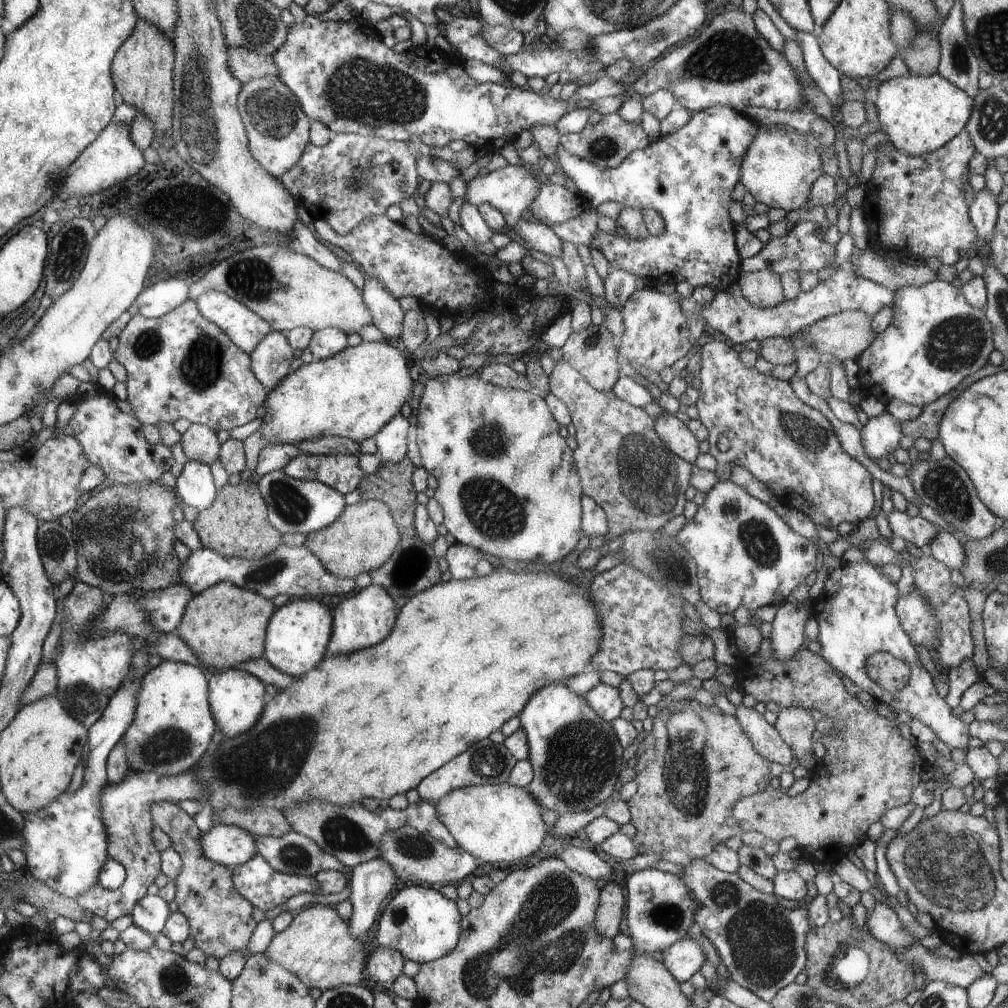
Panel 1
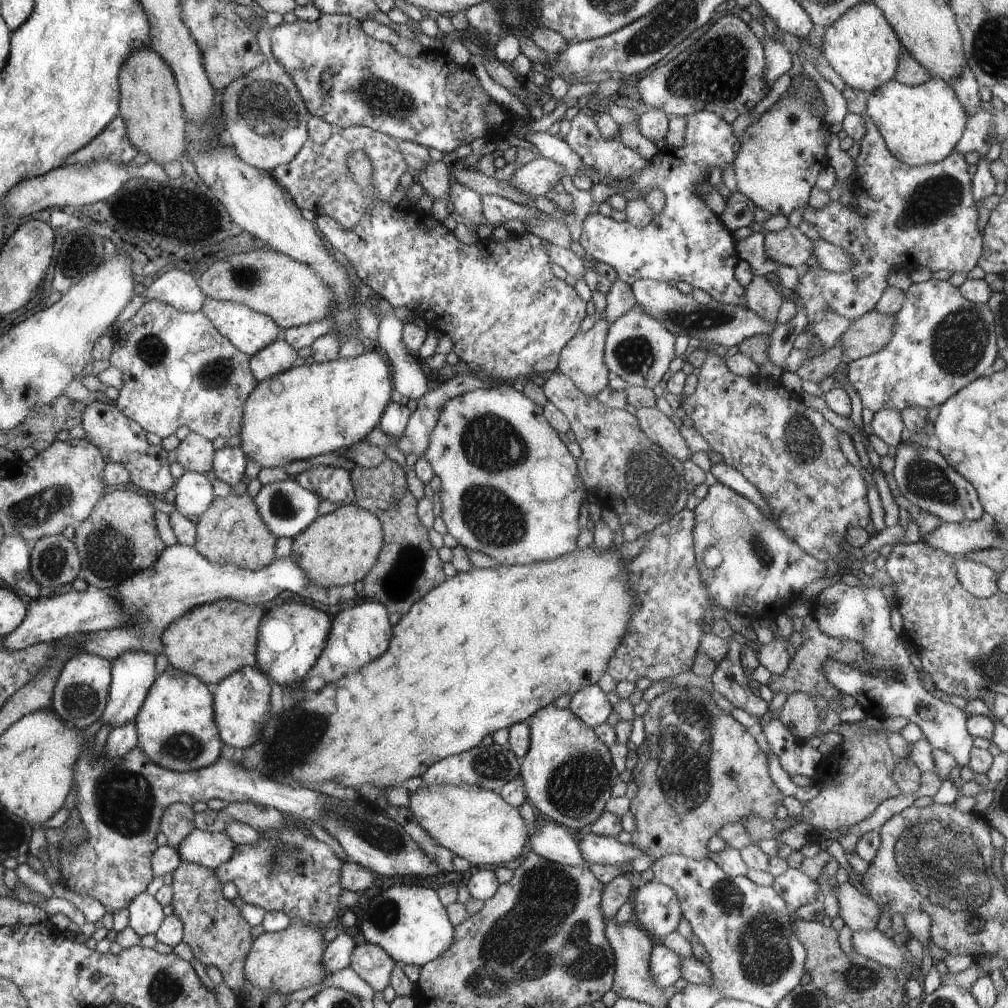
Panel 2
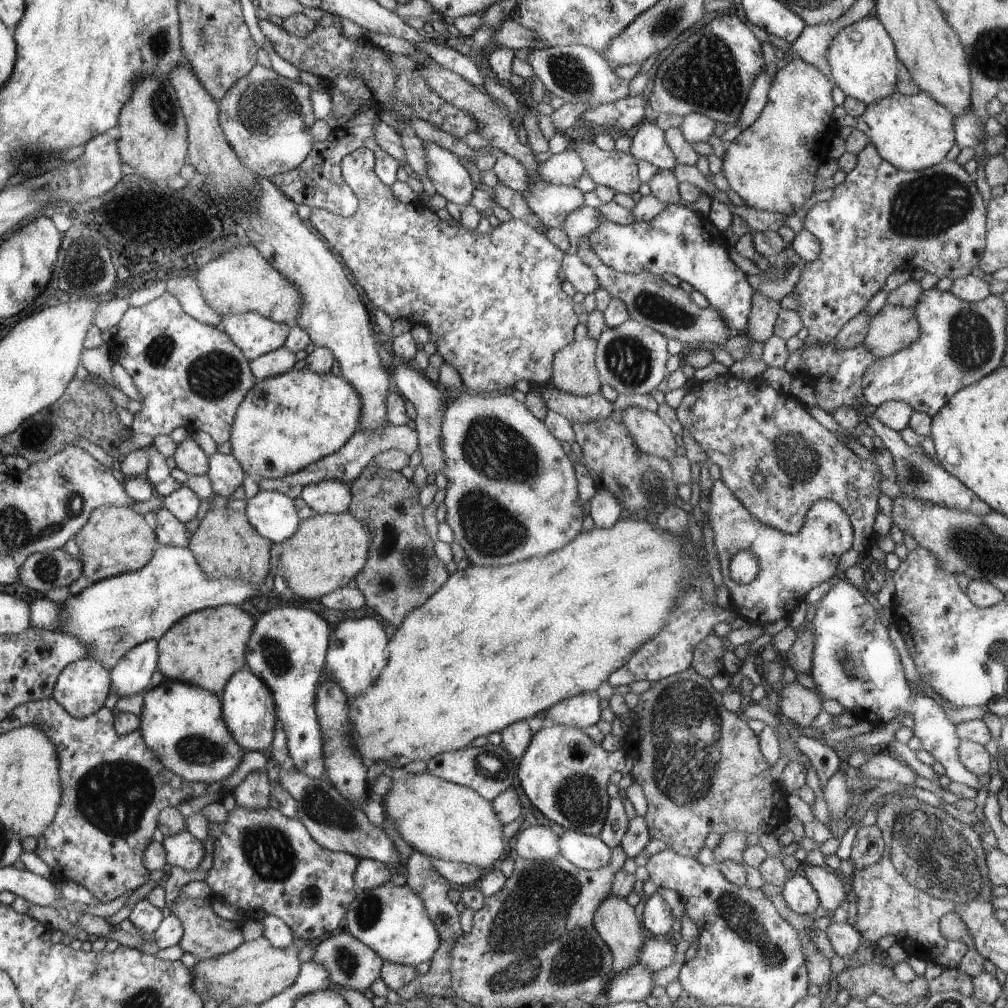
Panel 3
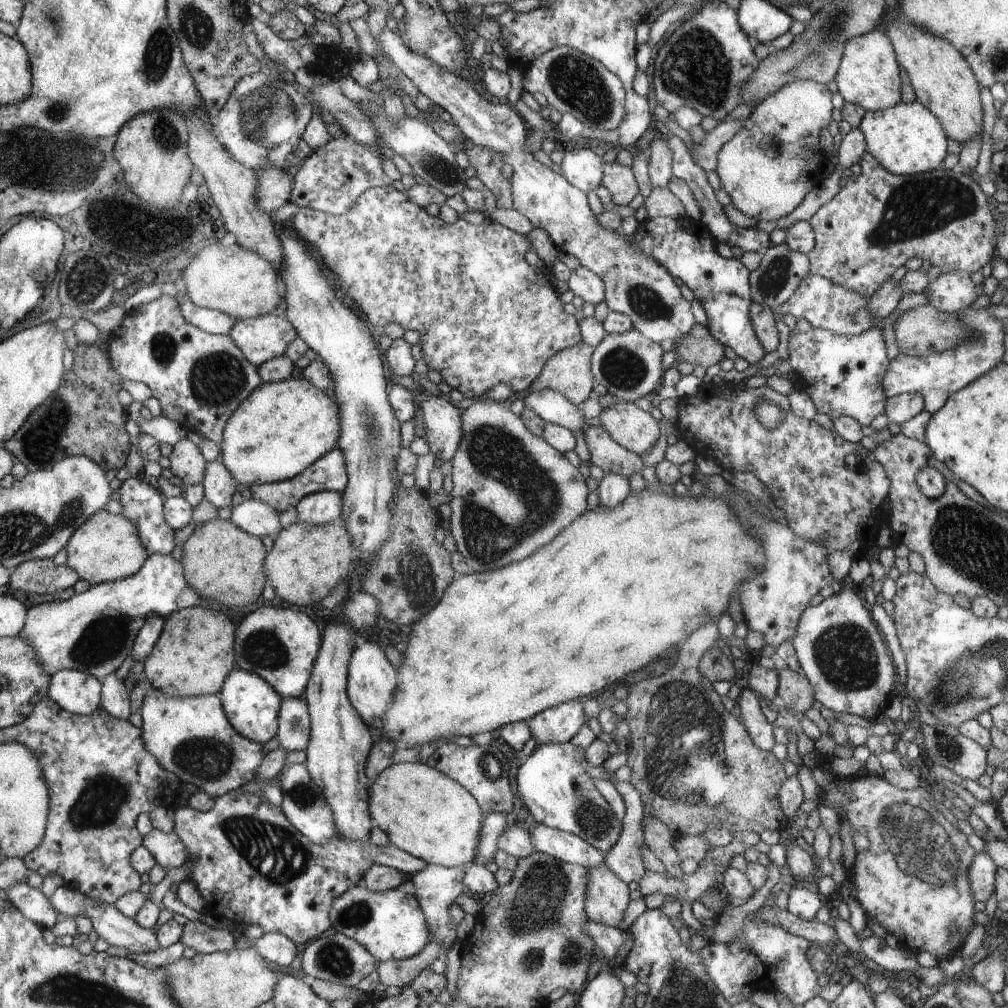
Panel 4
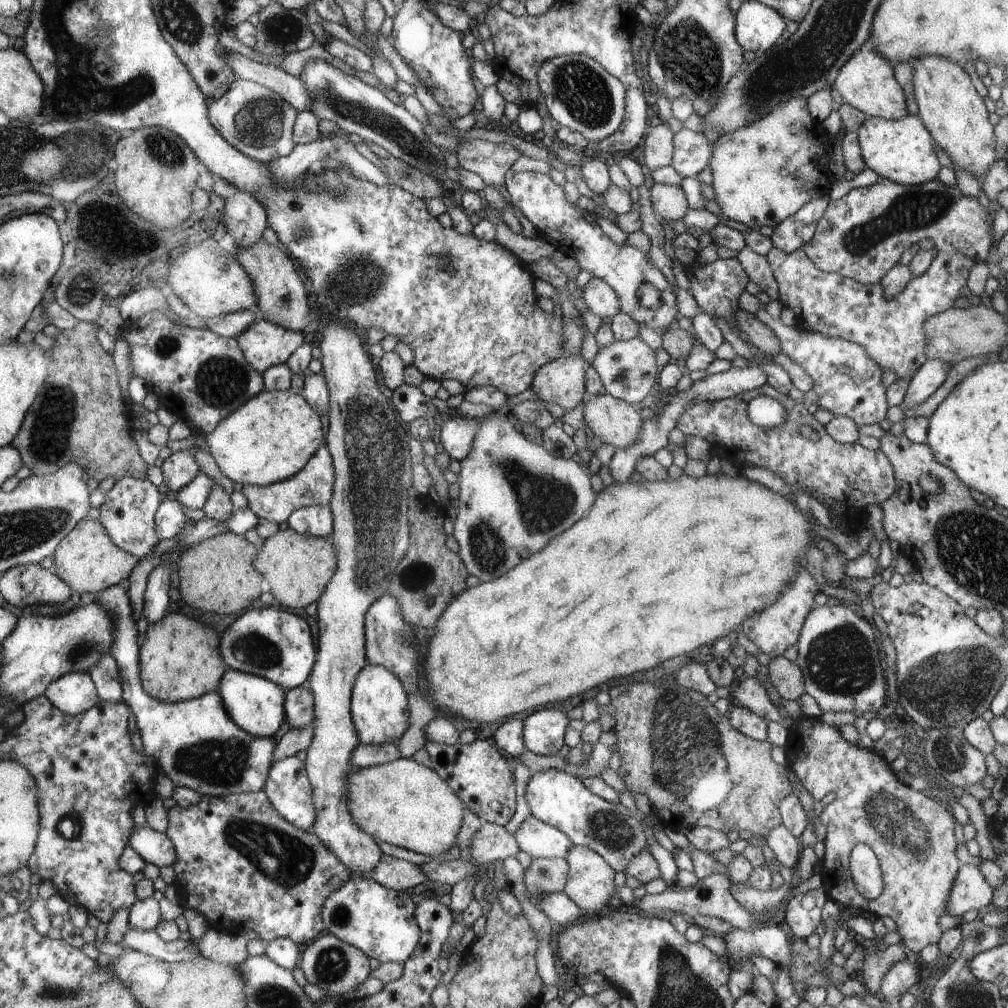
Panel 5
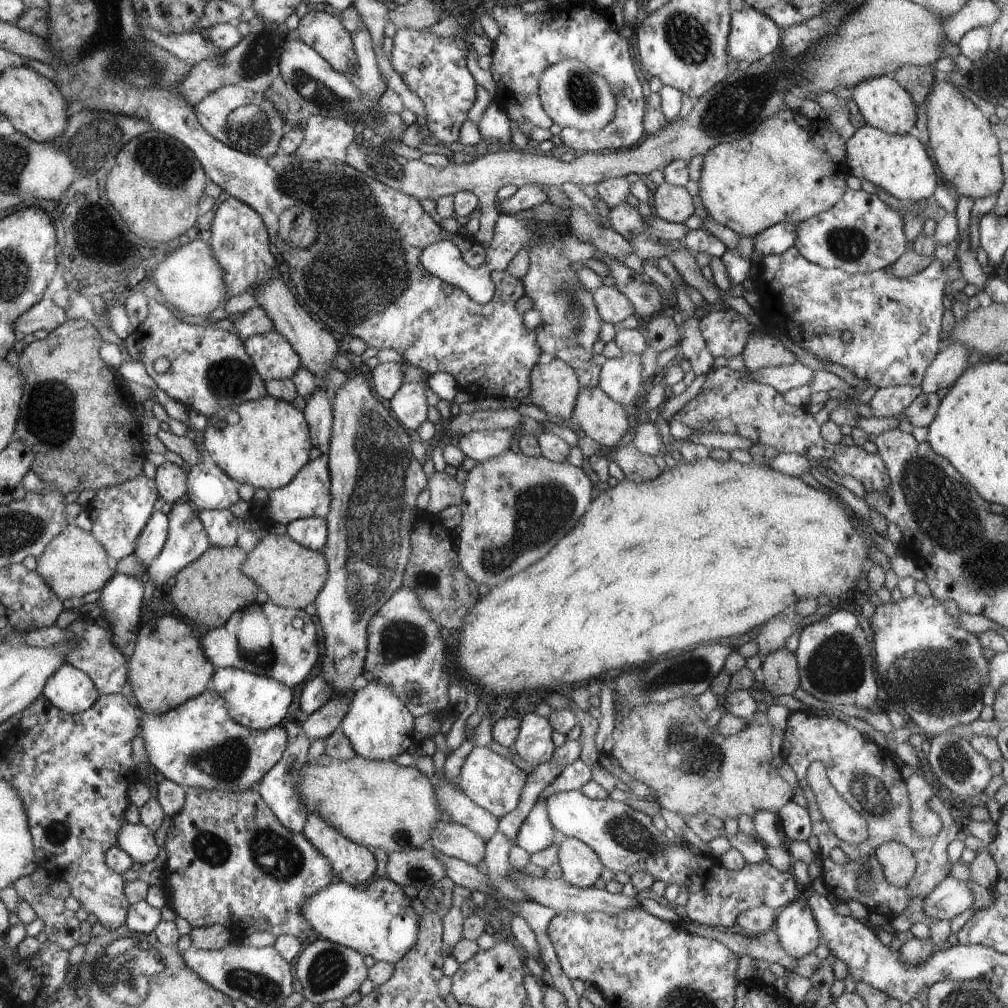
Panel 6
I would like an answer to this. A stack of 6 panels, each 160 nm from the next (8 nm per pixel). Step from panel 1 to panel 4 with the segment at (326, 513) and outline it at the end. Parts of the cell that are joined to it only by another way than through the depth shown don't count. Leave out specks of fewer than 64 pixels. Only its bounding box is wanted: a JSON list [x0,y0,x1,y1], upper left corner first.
[231,498,282,538]

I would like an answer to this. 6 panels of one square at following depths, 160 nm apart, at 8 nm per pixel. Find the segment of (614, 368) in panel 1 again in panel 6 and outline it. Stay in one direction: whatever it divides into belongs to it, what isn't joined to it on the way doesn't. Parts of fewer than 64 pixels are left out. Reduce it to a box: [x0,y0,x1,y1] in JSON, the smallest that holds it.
[528,359,580,421]

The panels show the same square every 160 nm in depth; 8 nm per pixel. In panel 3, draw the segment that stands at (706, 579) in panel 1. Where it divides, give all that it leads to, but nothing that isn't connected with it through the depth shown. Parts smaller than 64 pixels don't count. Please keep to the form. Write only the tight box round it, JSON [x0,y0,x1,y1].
[710,479,853,626]

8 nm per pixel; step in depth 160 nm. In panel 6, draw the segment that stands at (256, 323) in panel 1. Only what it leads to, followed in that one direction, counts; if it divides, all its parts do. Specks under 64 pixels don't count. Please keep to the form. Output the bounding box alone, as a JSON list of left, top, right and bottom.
[243,331,302,382]

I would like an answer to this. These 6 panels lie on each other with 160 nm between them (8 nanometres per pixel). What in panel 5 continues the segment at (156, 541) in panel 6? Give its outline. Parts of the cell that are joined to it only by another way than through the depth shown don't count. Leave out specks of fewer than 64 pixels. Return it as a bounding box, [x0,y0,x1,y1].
[154,496,188,541]

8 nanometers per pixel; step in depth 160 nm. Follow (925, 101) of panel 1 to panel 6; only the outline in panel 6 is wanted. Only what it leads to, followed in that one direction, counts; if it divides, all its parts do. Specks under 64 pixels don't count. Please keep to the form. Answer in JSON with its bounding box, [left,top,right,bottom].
[845,124,938,203]

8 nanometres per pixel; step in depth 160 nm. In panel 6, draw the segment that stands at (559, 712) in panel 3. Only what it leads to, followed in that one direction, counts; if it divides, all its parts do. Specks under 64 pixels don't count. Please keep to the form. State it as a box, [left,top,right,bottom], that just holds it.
[513,712,556,766]

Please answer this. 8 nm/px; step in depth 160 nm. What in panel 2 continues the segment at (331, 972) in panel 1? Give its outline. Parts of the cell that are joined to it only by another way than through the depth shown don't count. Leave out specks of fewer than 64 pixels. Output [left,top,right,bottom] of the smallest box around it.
[245,921,332,995]

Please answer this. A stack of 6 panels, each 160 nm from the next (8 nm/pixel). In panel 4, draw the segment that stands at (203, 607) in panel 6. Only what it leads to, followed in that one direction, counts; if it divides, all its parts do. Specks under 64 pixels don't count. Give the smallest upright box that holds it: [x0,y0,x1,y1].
[183,517,267,608]

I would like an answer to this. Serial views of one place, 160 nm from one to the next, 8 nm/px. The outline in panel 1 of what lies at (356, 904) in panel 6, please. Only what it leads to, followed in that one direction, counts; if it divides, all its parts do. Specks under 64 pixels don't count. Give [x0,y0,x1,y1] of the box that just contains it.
[376,885,462,965]

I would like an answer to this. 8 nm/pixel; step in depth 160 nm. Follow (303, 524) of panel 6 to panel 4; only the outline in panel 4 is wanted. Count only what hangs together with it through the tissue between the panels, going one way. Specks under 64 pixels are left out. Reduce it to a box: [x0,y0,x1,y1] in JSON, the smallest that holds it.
[296,490,344,526]

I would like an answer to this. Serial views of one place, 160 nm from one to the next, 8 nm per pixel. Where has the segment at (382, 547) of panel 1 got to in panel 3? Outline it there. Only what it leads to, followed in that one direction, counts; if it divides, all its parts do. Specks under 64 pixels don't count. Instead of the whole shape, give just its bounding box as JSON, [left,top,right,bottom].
[280,513,371,600]

